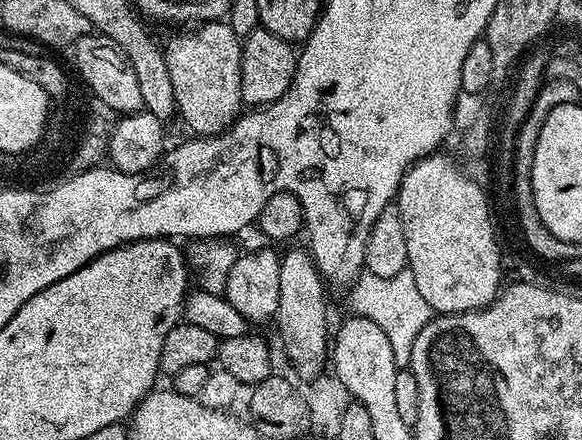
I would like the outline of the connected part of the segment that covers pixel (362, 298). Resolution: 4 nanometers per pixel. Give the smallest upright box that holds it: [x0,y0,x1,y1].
[348,270,435,369]

